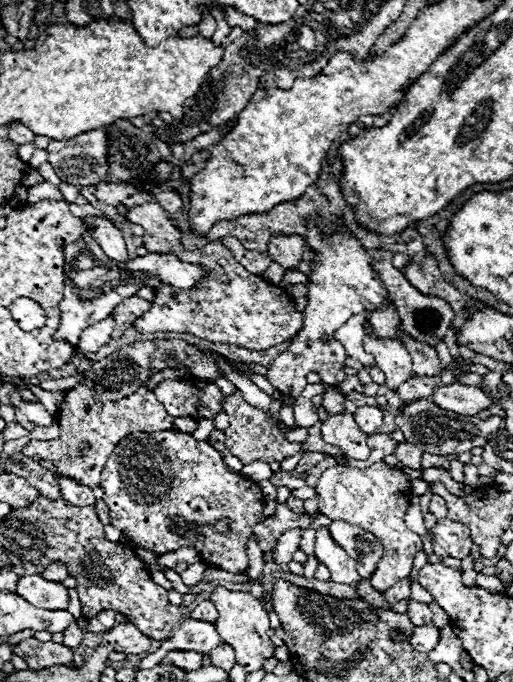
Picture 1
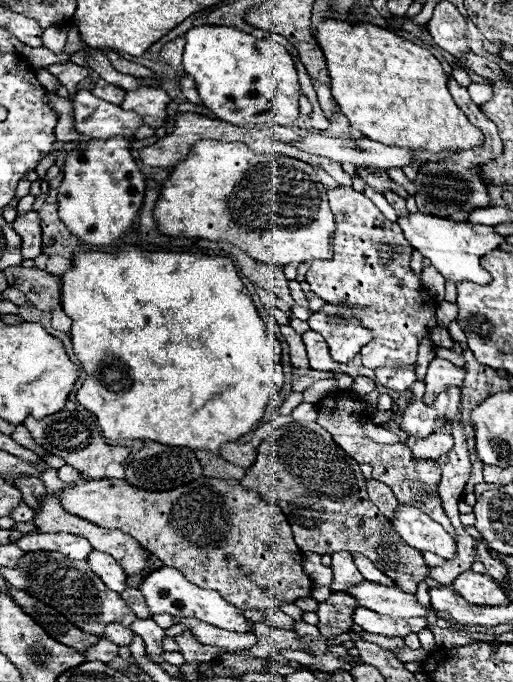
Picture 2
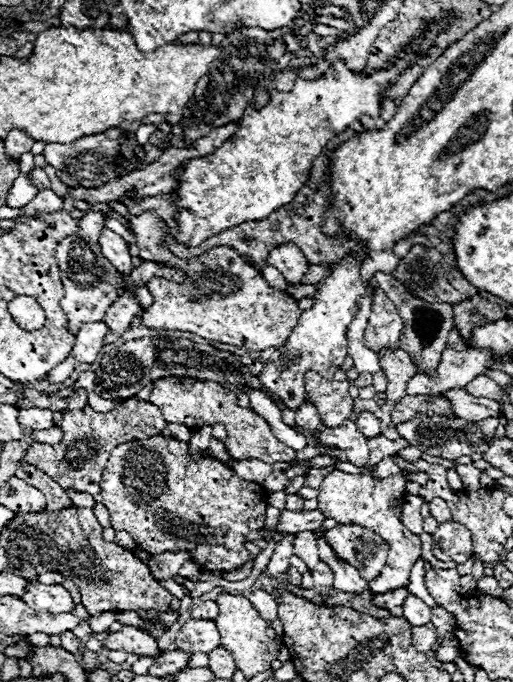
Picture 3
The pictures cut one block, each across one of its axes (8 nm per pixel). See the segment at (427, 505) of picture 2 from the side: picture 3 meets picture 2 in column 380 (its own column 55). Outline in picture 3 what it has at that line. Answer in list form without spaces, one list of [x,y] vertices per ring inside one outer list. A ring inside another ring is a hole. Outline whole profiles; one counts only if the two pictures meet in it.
[[[132,396],[128,400],[120,400],[118,406],[108,414],[98,414],[90,406],[86,406],[84,410],[64,410],[60,428],[64,430],[62,442],[58,444],[34,442],[26,452],[24,460],[32,464],[36,470],[42,470],[62,488],[66,490],[72,488],[74,492],[84,492],[94,496],[100,492],[102,470],[106,466],[112,448],[116,448],[122,442],[156,436],[162,428],[166,428],[166,424],[156,406],[152,406],[150,402],[138,402]]]

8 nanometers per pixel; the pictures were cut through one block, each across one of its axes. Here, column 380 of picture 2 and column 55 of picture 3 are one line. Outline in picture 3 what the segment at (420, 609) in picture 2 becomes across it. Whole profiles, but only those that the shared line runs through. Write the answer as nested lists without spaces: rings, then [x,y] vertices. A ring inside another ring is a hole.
[[[30,580],[26,594],[22,596],[22,600],[36,610],[42,612],[52,612],[52,614],[62,614],[62,612],[72,612],[74,610],[74,602],[72,596],[66,588],[62,588],[60,584],[52,584],[52,586],[42,586],[34,580]]]

